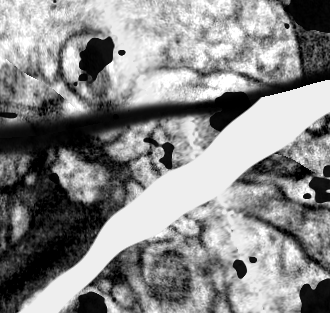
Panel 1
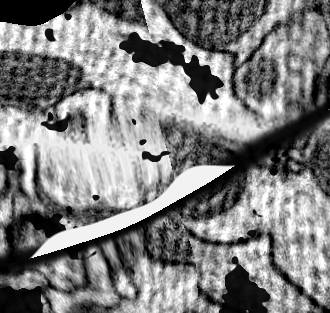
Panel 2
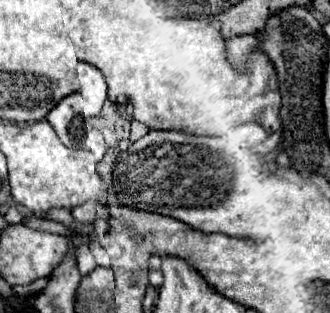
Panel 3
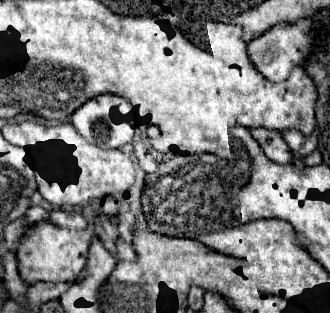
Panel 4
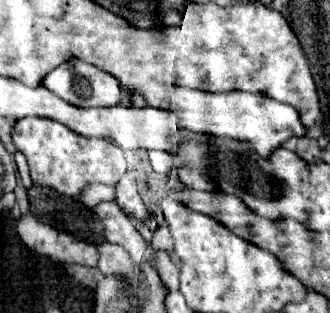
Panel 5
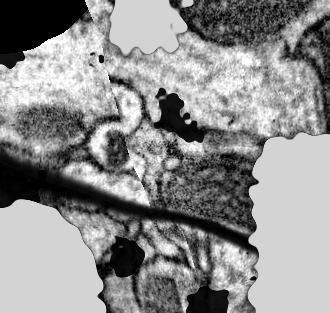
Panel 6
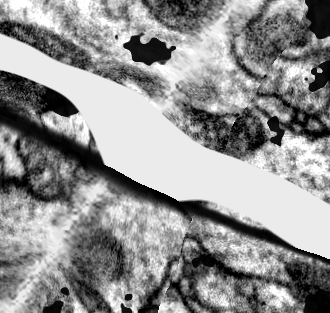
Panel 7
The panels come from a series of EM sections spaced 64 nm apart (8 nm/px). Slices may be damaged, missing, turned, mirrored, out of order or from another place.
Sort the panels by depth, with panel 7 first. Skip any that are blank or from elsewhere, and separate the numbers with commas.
7, 2, 4, 3, 6, 1, 5

